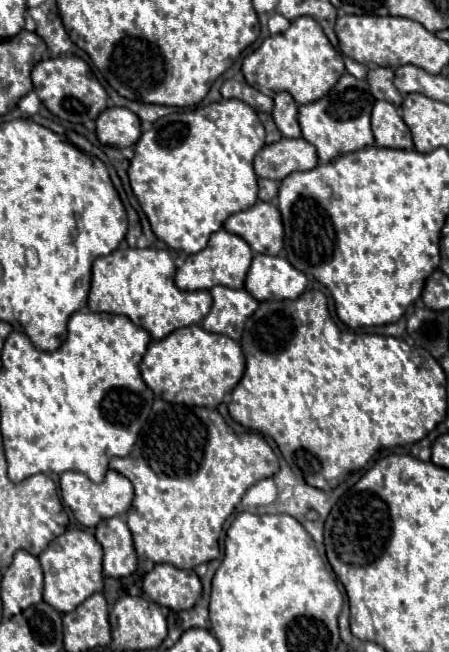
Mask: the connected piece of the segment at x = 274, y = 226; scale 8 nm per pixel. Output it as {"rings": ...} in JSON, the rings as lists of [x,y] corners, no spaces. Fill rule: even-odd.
{"rings":[[[258,201],[254,207],[234,213],[224,223],[224,229],[248,241],[254,253],[278,255],[284,245],[282,217],[274,203]]]}

